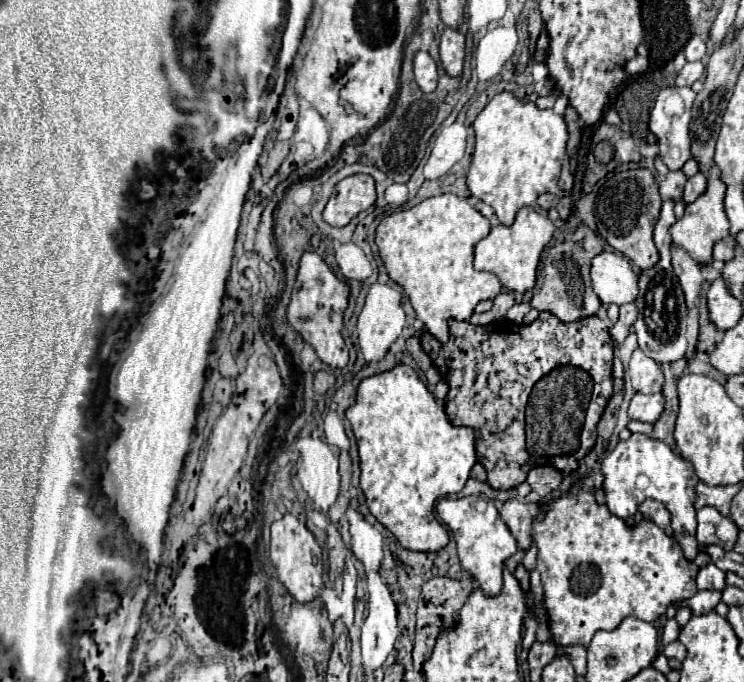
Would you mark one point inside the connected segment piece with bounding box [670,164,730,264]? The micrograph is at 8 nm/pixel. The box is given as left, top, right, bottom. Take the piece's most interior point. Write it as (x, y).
(704, 222)

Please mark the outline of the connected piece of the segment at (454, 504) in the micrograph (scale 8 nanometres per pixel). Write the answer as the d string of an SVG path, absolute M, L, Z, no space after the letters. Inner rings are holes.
M466 496L466 498L442 498L436 506L436 512L444 524L452 530L458 544L458 558L464 570L468 570L478 582L480 588L488 596L496 596L502 592L502 568L504 562L518 550L516 538L508 532L506 522L500 518L494 502L486 500L486 510L480 512L474 504L482 500L482 496Z

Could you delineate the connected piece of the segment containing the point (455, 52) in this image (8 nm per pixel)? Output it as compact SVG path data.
M446 28L440 40L440 62L448 76L458 78L464 62L464 36L458 30Z

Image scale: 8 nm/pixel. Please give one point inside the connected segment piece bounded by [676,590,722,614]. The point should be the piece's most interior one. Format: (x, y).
(704, 601)

